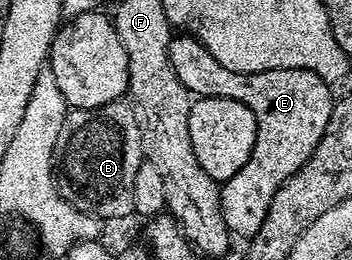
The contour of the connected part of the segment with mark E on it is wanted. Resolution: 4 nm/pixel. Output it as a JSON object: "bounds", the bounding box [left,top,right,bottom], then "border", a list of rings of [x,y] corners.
{"bounds":[169,33,335,236],"border":[[[179,33],[172,38],[169,45],[169,61],[173,65],[173,73],[177,73],[181,85],[185,85],[185,89],[190,91],[192,96],[229,97],[233,101],[241,101],[253,113],[257,121],[257,137],[253,145],[253,153],[249,161],[245,161],[245,165],[241,165],[241,169],[233,173],[233,177],[229,177],[221,184],[219,196],[221,197],[221,217],[225,217],[227,230],[236,236],[256,235],[265,221],[265,213],[269,213],[269,205],[277,189],[285,185],[285,181],[289,181],[289,177],[293,177],[293,173],[297,173],[297,169],[301,169],[301,165],[305,165],[309,157],[313,157],[329,125],[331,110],[335,108],[335,99],[333,94],[331,95],[332,84],[326,79],[317,77],[317,73],[309,69],[273,69],[248,75],[237,73],[233,69],[225,69],[225,65],[221,65],[221,61],[217,61],[217,57],[209,53],[205,44],[200,43],[191,33]]]}

